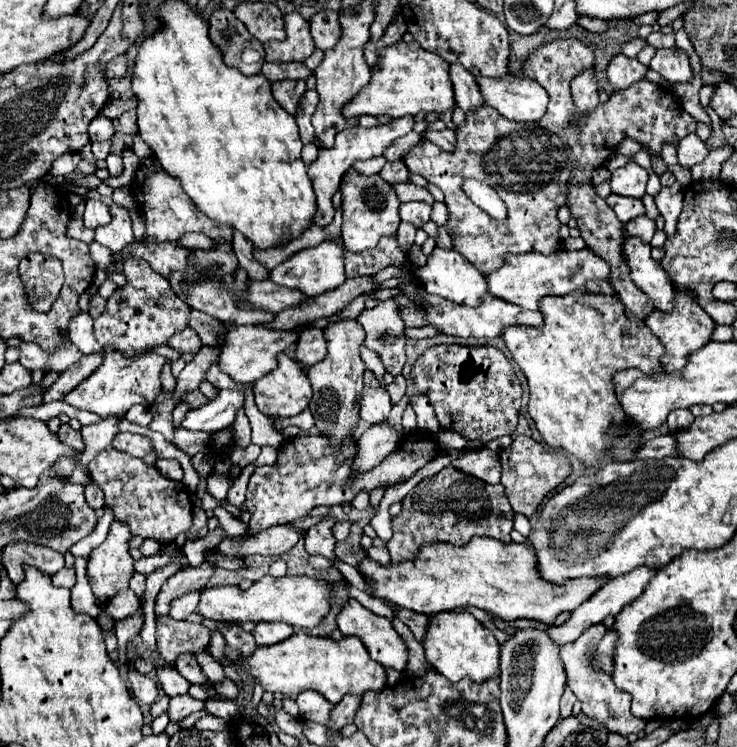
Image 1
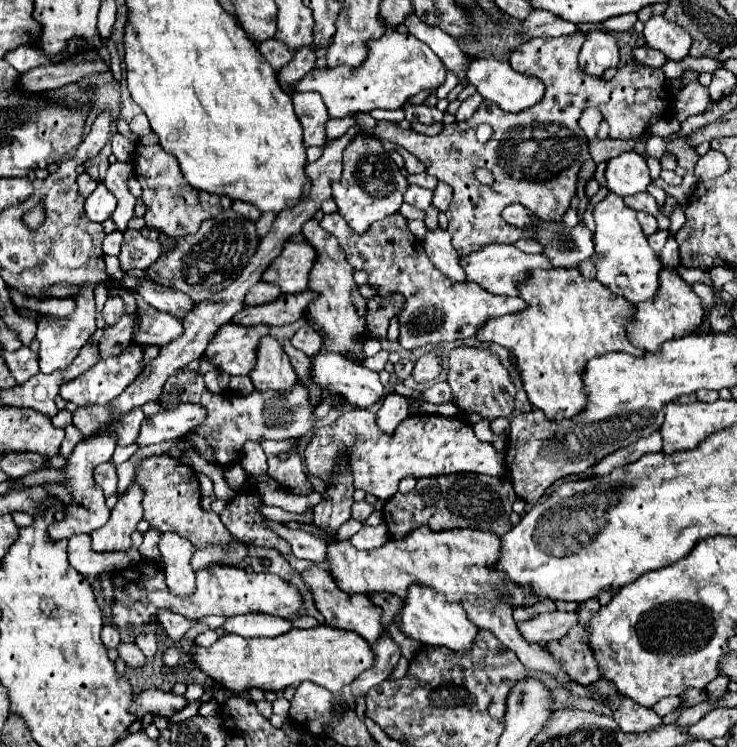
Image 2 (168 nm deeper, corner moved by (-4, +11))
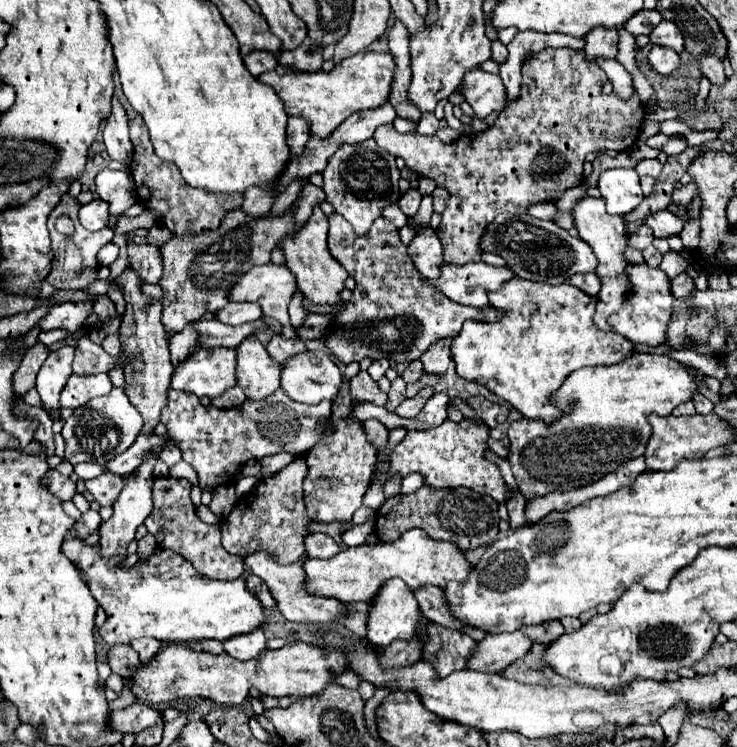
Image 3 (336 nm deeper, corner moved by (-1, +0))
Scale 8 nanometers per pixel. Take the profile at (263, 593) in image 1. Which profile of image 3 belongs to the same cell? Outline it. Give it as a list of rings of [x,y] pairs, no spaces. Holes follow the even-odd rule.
[[[67,540],[63,542],[61,550],[71,562],[75,562],[79,568],[85,570],[93,598],[103,606],[107,614],[105,624],[99,628],[99,634],[107,644],[129,644],[133,638],[145,638],[145,636],[155,638],[159,642],[175,642],[175,644],[203,638],[225,640],[237,634],[245,634],[249,630],[253,632],[253,628],[261,628],[265,622],[265,608],[247,590],[245,578],[229,582],[209,580],[207,576],[195,572],[193,564],[189,564],[187,560],[181,562],[179,554],[175,552],[157,548],[157,552],[149,558],[149,562],[137,562],[131,570],[123,570],[119,568],[119,562],[123,558],[119,556],[103,558],[97,554],[97,546],[85,546],[83,540]]]

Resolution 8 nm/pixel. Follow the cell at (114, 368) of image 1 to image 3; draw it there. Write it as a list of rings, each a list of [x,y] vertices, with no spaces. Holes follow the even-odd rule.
[[[71,374],[67,386],[61,392],[61,406],[63,408],[79,408],[87,404],[91,398],[105,396],[113,388],[113,382],[109,374],[97,374],[97,376],[77,376]]]

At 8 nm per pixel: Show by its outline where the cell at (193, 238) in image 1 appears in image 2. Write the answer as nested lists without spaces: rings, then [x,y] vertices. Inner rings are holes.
[[[126,229],[122,251],[118,255],[120,269],[124,273],[130,269],[148,269],[162,253],[164,251],[158,241],[144,239],[142,233],[136,229]]]

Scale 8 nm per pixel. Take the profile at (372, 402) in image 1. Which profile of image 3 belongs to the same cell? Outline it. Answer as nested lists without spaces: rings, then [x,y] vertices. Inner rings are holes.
[[[303,352],[283,364],[281,388],[297,402],[319,404],[321,400],[335,400],[339,396],[343,374],[327,352]]]

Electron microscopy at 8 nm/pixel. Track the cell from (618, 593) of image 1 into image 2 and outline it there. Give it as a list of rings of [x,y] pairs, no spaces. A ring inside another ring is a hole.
[[[554,611],[554,613],[544,613],[528,621],[520,621],[518,629],[520,635],[528,643],[540,643],[546,645],[548,641],[556,637],[564,637],[564,633],[578,623],[576,613],[566,613],[566,611]]]

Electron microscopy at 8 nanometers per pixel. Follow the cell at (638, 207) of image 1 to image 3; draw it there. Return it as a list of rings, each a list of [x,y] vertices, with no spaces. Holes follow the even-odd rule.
[[[661,210],[661,212],[655,212],[655,214],[649,214],[645,220],[643,220],[645,226],[649,226],[653,230],[653,236],[655,238],[667,238],[671,234],[679,234],[683,230],[683,224],[685,220],[669,210]]]

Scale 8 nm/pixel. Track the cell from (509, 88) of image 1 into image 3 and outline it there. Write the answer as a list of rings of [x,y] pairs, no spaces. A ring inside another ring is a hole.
[[[473,68],[463,76],[461,94],[473,106],[477,118],[487,118],[491,112],[501,112],[509,102],[501,76],[479,68]]]

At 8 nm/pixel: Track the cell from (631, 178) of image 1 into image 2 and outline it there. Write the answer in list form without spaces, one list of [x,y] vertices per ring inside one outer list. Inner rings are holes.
[[[634,151],[622,153],[606,163],[606,187],[618,197],[642,193],[650,181],[646,161]]]

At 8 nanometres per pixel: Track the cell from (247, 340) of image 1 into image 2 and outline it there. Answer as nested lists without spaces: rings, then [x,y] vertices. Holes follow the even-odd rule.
[[[228,323],[212,337],[204,359],[228,375],[248,375],[252,365],[256,365],[256,345],[264,335],[268,335],[266,325],[242,327]]]

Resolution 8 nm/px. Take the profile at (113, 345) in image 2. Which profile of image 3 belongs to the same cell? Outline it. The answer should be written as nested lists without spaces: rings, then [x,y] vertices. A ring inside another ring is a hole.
[[[239,208],[231,210],[215,230],[197,234],[191,240],[171,238],[161,246],[163,274],[159,286],[163,298],[157,300],[163,308],[163,326],[167,332],[179,332],[187,322],[203,318],[203,314],[215,314],[229,304],[229,288],[241,280],[241,276],[259,264],[271,260],[271,250],[293,230],[291,212],[281,218],[251,218]]]

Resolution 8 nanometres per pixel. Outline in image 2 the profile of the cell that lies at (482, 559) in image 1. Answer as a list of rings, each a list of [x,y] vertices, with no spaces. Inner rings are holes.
[[[424,525],[412,529],[402,539],[388,539],[382,547],[360,551],[350,541],[334,541],[328,545],[328,571],[346,593],[392,593],[404,599],[408,585],[422,583],[438,593],[446,595],[448,601],[460,603],[464,595],[476,593],[478,597],[488,597],[490,601],[506,601],[498,591],[506,583],[512,591],[514,605],[532,605],[536,597],[528,589],[516,587],[506,581],[506,573],[494,569],[494,561],[500,555],[500,539],[494,533],[484,533],[478,529],[452,529],[452,531],[432,531]]]

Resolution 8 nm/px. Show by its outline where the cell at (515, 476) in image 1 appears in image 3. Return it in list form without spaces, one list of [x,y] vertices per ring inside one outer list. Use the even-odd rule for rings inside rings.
[[[633,354],[613,366],[591,366],[571,372],[553,396],[559,408],[575,402],[569,414],[549,424],[547,430],[543,420],[527,418],[511,422],[507,430],[511,440],[509,464],[519,492],[525,500],[533,500],[553,490],[573,490],[599,480],[631,458],[643,456],[651,436],[647,416],[653,412],[671,414],[675,406],[699,392],[701,382],[719,394],[721,382],[711,376],[695,378],[691,366],[659,354]]]

